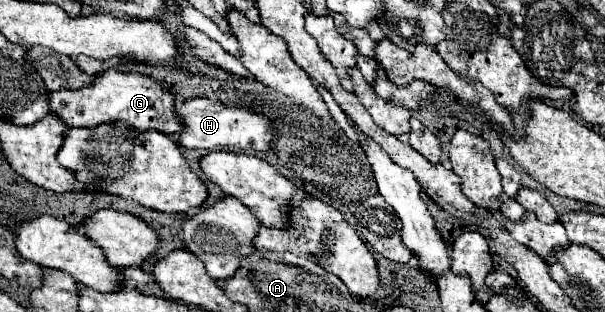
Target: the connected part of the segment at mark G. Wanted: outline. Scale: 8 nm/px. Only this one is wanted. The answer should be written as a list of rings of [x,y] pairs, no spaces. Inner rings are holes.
[[[107,70],[103,74],[93,76],[95,80],[91,82],[91,86],[81,86],[79,90],[57,90],[57,92],[49,92],[49,112],[55,114],[59,120],[63,120],[69,128],[71,126],[97,126],[103,122],[125,122],[127,126],[133,126],[135,130],[159,130],[165,134],[175,134],[181,128],[179,116],[175,114],[175,100],[171,96],[171,92],[153,76],[143,76],[143,74],[135,74],[135,72],[117,72],[117,70]]]

